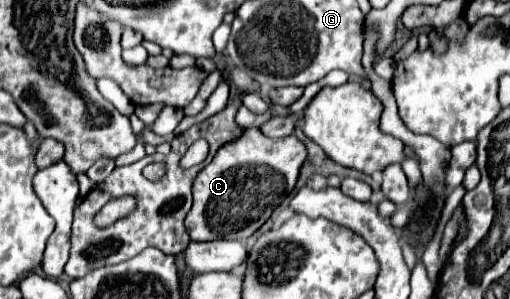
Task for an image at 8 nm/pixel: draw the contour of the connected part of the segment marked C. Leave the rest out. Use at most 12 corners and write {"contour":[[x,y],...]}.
{"contour":[[255,127],[193,181],[191,239],[247,241],[307,149]]}

